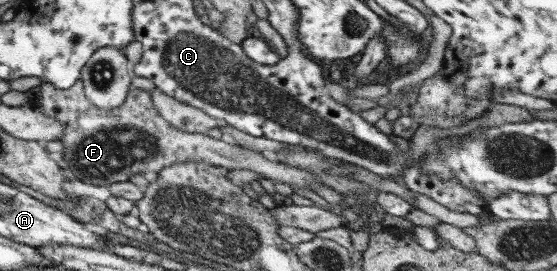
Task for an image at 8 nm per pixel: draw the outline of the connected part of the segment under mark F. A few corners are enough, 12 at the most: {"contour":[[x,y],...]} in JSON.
{"contour":[[82,79],[29,99],[64,125],[66,173],[95,187],[181,161],[322,183],[171,125],[147,91],[98,108]]}

